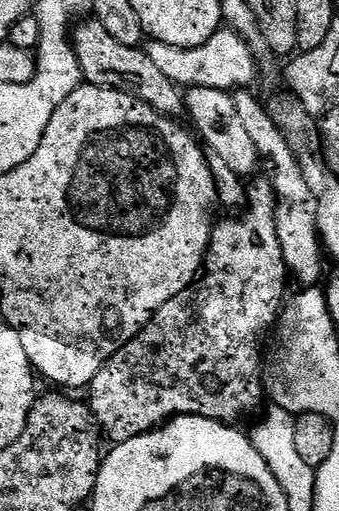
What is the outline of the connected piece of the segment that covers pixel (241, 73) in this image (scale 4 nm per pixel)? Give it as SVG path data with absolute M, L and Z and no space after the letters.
M228 27L218 29L207 43L199 47L184 49L183 47L171 47L162 41L150 40L143 49L147 56L180 87L215 87L216 89L228 89L241 91L257 77L257 61L252 49L240 35Z

